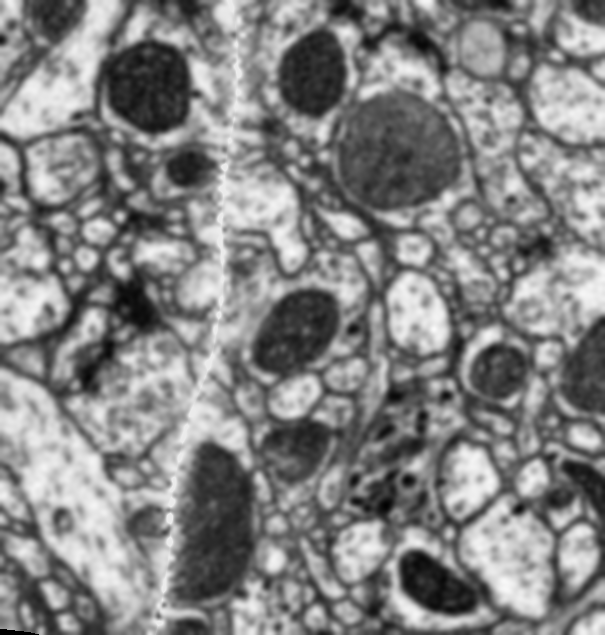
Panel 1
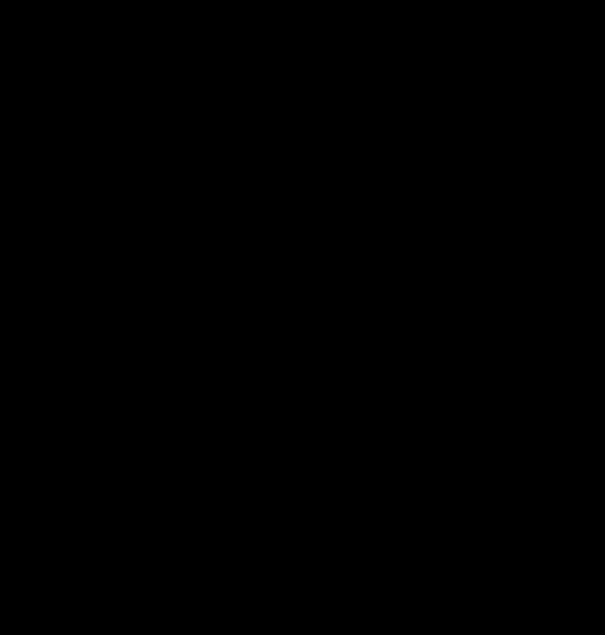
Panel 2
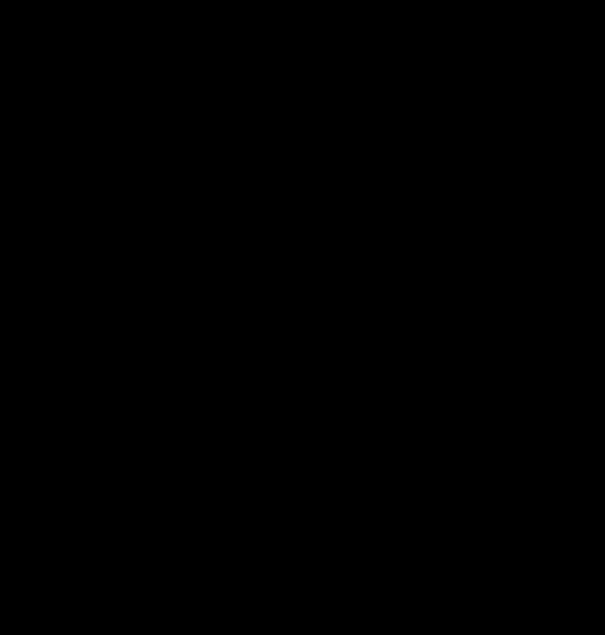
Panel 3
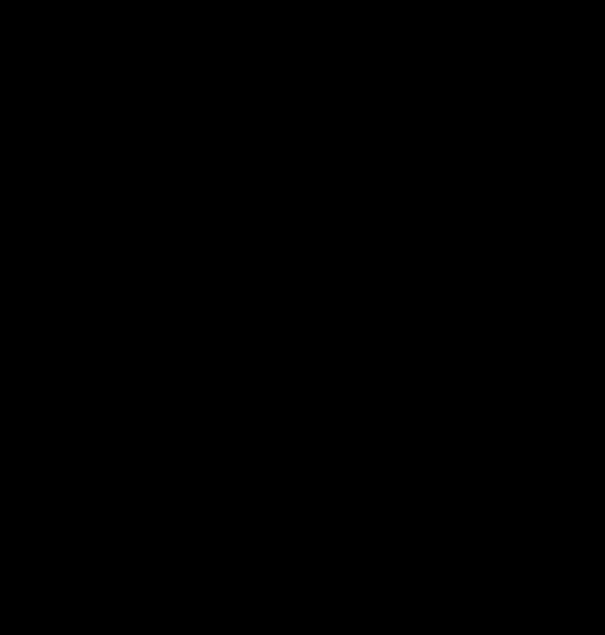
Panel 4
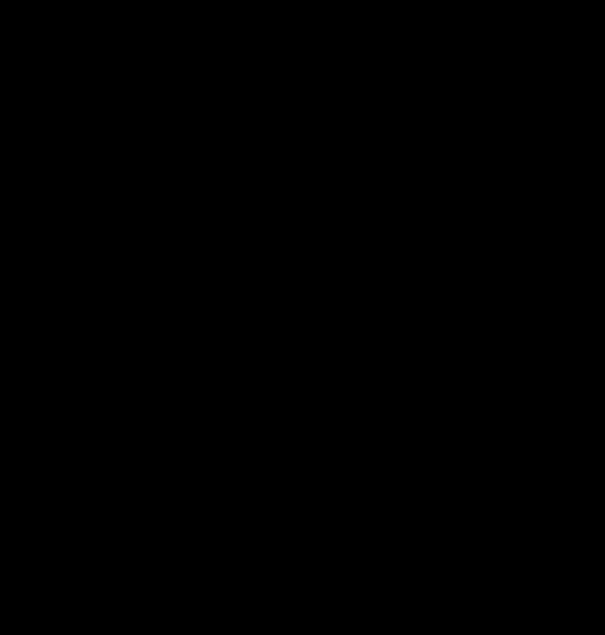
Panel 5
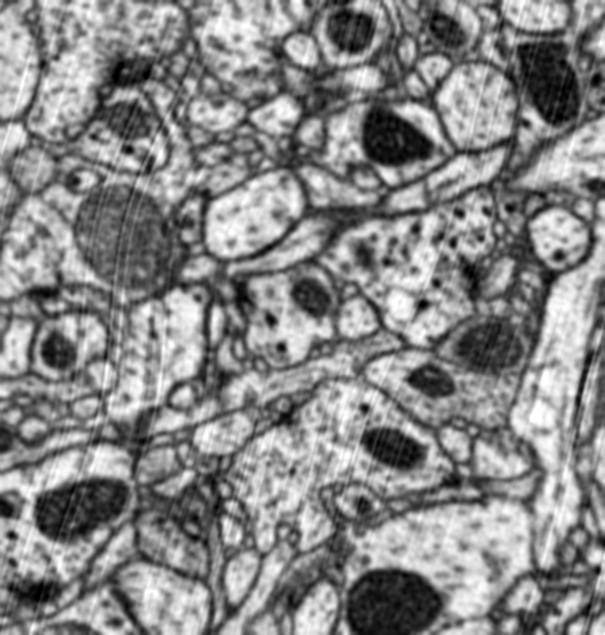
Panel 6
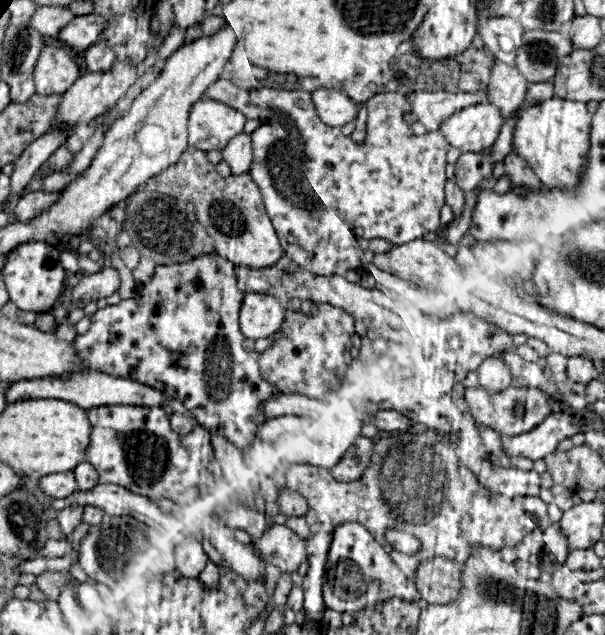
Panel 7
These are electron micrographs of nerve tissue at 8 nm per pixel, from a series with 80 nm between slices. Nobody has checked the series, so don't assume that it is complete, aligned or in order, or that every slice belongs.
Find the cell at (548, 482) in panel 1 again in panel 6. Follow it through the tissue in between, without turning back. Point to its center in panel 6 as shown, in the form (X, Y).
(430, 69)

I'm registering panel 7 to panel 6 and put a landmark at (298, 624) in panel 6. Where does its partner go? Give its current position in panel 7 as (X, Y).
(460, 41)

